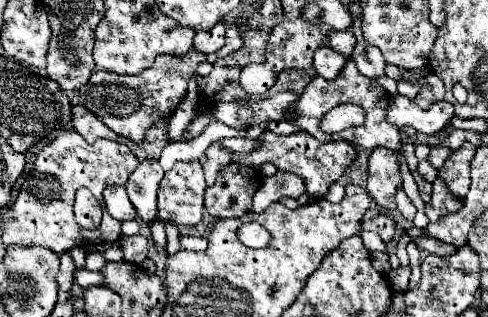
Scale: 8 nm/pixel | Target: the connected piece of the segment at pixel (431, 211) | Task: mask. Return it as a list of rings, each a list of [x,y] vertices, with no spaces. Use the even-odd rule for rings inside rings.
[[[436,178],[434,180],[434,190],[432,190],[432,200],[426,204],[426,216],[430,222],[438,222],[440,218],[444,218],[446,214],[452,214],[452,212],[458,212],[462,208],[462,202],[456,200],[448,190],[446,190],[446,184]]]

